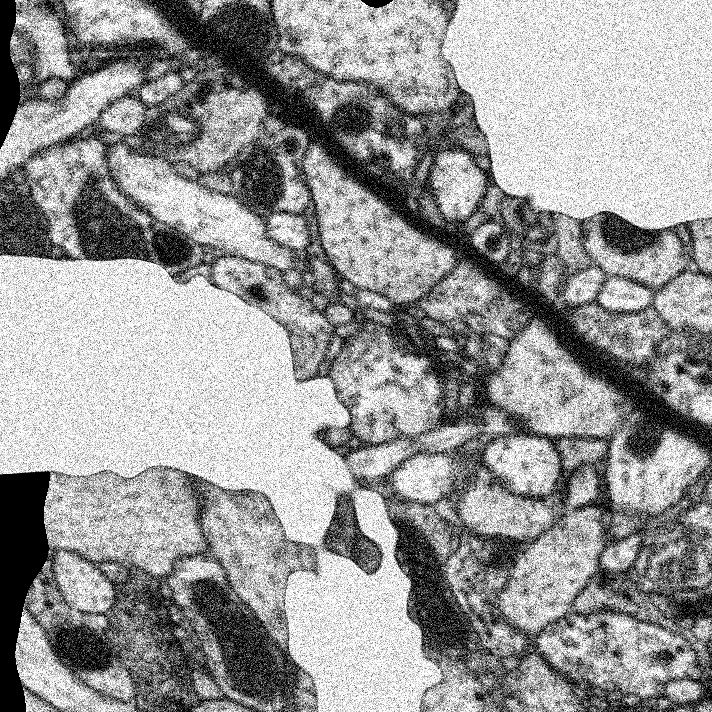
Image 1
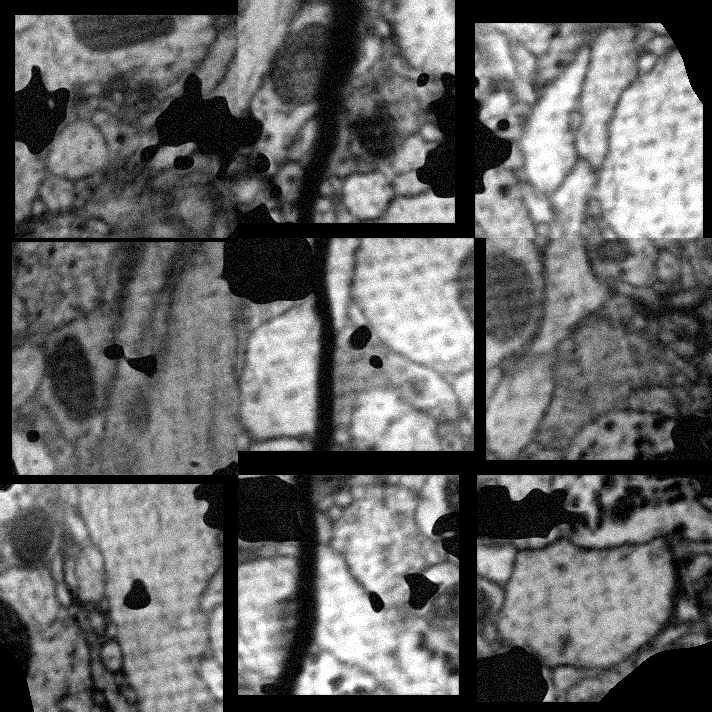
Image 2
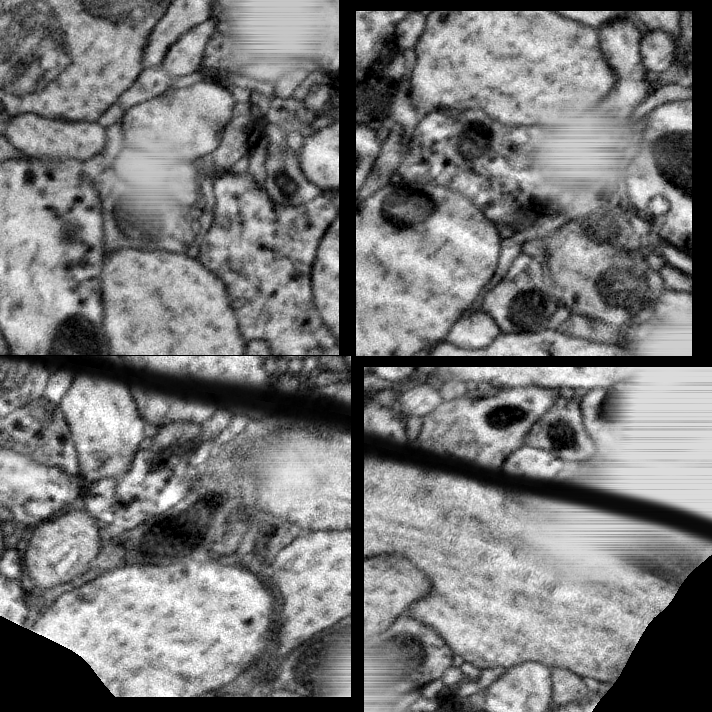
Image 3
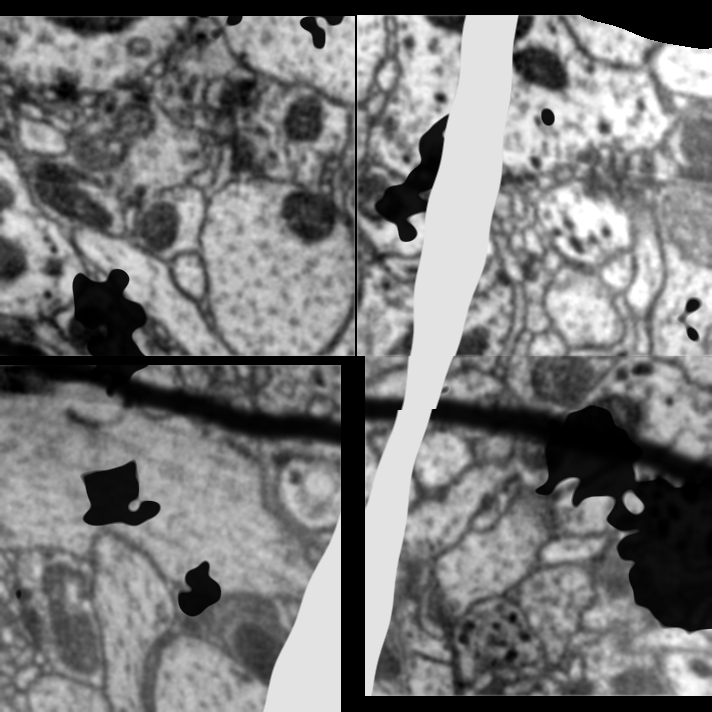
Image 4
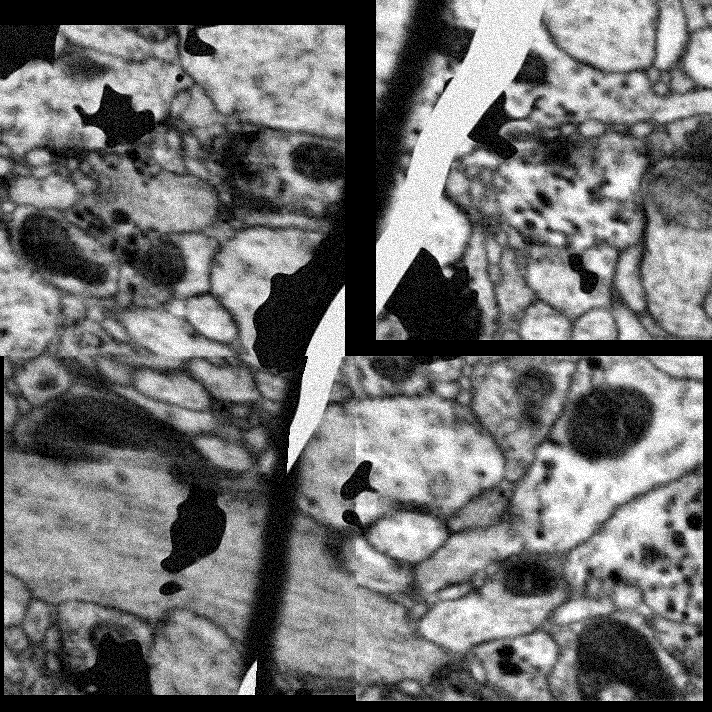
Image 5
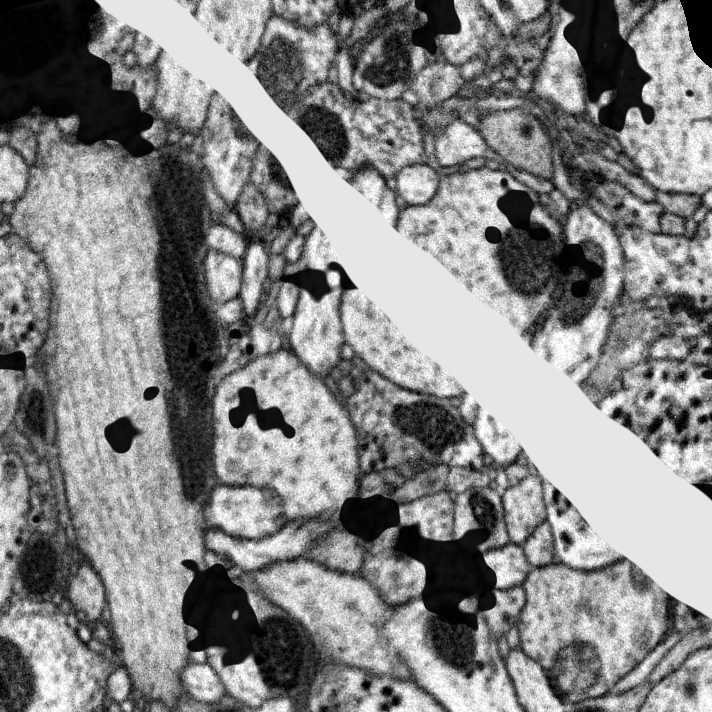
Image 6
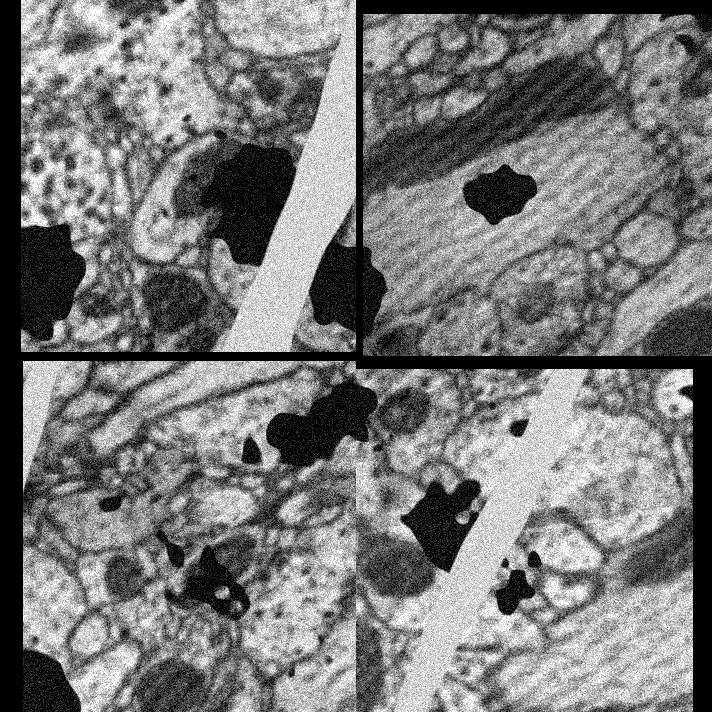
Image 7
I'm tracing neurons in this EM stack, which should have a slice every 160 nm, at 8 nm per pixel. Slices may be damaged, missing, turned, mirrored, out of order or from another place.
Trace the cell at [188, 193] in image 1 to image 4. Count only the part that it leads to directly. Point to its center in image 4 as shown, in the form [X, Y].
[147, 282]

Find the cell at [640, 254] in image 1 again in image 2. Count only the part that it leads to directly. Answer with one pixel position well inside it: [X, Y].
[525, 486]

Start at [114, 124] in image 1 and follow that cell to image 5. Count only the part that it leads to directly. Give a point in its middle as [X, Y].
[56, 192]

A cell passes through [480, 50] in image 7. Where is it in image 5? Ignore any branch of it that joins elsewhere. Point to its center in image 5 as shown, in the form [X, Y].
[175, 387]

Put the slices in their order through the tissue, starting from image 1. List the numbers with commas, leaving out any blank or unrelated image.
1, 3, 4, 5, 7, 6, 2

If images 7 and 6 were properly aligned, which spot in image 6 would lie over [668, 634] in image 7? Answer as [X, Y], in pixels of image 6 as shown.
[127, 466]

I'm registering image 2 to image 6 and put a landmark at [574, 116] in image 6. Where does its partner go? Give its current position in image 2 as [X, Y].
[553, 168]

